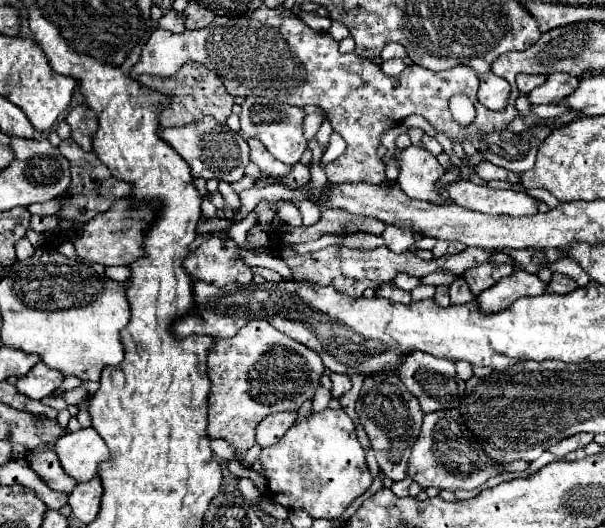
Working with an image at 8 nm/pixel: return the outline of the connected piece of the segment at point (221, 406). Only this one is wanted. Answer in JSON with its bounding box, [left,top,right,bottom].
[208,321,324,459]

